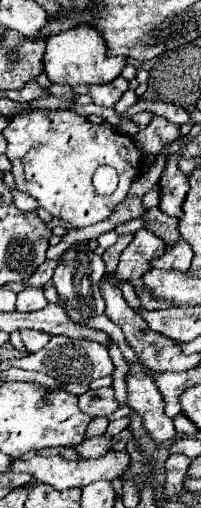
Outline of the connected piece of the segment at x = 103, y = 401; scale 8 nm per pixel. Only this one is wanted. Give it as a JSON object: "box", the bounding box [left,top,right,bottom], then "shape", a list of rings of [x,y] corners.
{"box":[80,388,120,416],"shape":[[[114,388],[88,390],[80,396],[80,408],[90,416],[110,416],[118,410],[118,406],[120,404],[114,398]]]}

